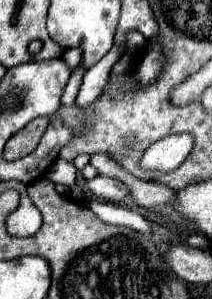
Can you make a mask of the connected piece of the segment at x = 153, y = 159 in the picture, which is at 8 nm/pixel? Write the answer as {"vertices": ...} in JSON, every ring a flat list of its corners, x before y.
{"vertices":[[181,133,181,135,167,135,159,141,155,141,147,151,145,151,145,163,147,169,153,171,173,171,177,169,187,155,193,149,193,135]]}

